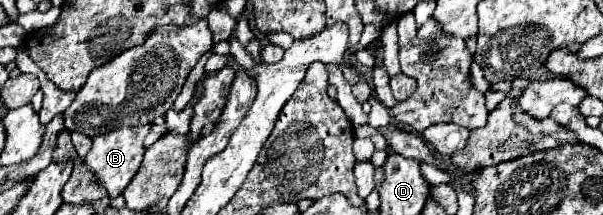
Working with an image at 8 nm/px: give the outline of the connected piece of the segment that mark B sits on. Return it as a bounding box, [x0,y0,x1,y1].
[84,124,152,198]

